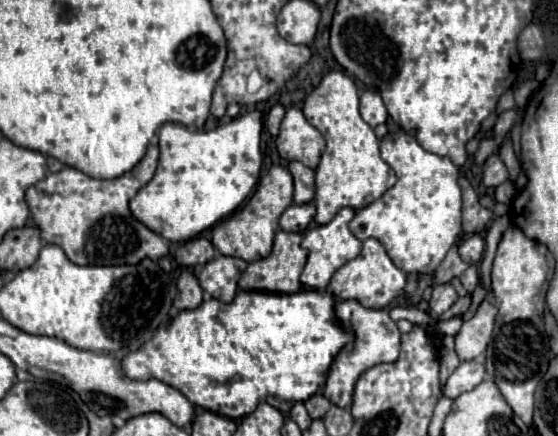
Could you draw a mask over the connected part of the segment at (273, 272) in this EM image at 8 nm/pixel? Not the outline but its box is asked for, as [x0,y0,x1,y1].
[240,231,308,293]

